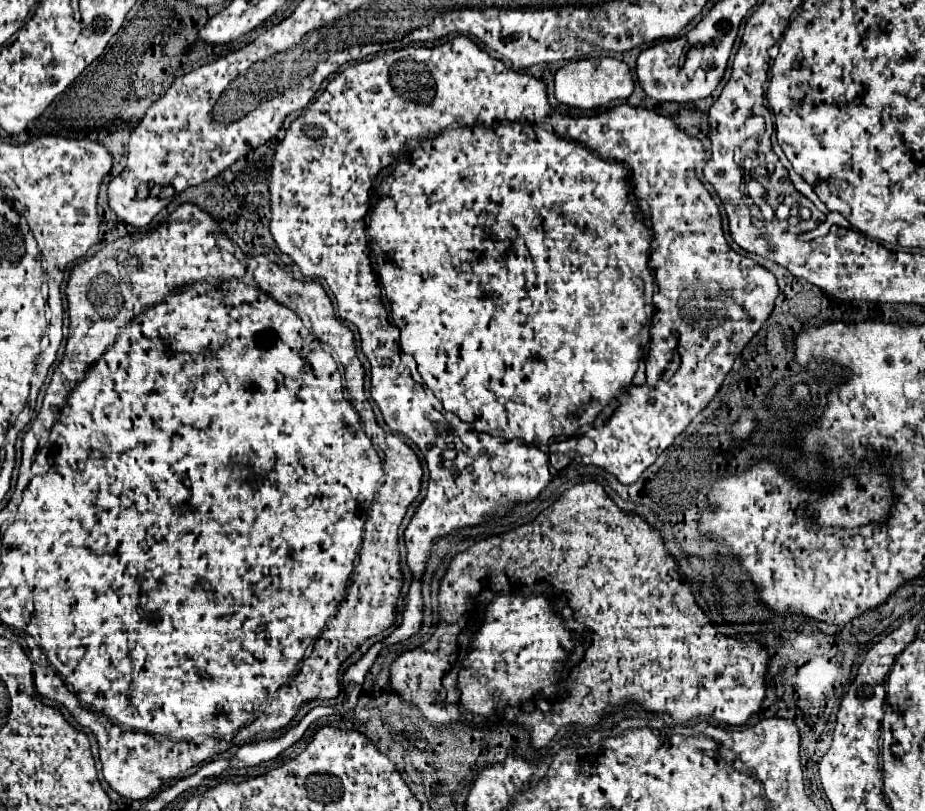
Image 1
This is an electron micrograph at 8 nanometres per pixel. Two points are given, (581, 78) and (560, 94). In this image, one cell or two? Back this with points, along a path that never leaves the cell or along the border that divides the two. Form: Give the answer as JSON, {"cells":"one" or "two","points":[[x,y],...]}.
{"cells":"one","points":[[570,84]]}

